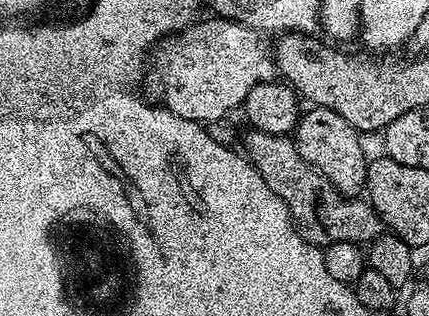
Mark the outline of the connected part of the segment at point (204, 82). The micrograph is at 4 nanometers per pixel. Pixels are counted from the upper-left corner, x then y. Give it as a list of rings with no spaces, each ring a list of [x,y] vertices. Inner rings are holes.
[[[207,17],[204,23],[196,21],[183,31],[160,39],[149,59],[149,79],[151,75],[163,98],[160,99],[162,106],[177,117],[204,125],[212,125],[218,119],[225,118],[234,107],[235,110],[242,108],[253,85],[270,83],[277,75],[272,48],[263,39],[266,38],[251,27],[218,17]]]

